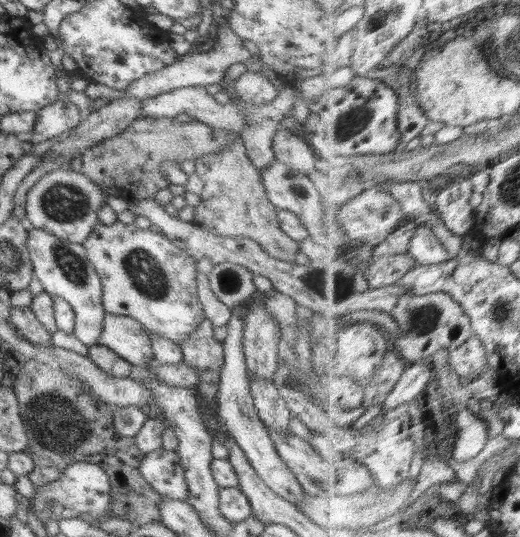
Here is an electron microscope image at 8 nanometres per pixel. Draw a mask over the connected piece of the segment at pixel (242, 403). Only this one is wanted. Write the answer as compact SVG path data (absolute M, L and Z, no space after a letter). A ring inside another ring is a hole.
M233 315L226 327L228 334L224 343L222 343L224 347L224 362L220 371L219 391L217 391L219 420L234 442L241 447L259 478L262 478L263 482L275 494L285 497L287 501L297 506L299 501L303 501L303 495L305 494L303 494L303 490L293 472L279 458L277 450L275 450L271 440L268 438L267 432L264 430L265 426L259 420L257 410L255 410L253 396L249 392L249 378L241 345L242 319Z

